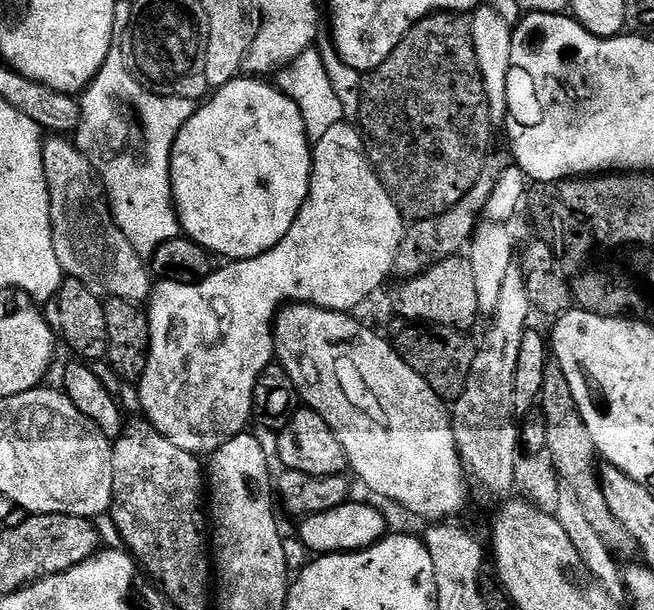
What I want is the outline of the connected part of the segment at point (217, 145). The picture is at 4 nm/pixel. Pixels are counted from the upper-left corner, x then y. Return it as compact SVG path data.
M237 78L226 82L226 86L215 89L197 107L196 113L188 119L186 126L182 126L172 147L172 202L176 205L176 217L180 219L183 235L187 239L198 242L198 246L202 246L207 252L217 257L225 256L223 259L228 262L258 258L258 254L266 254L266 250L278 246L278 242L286 238L286 230L294 226L294 218L298 218L300 208L308 197L308 187L312 177L312 149L313 145L306 134L306 126L302 122L302 114L298 106L294 106L294 102L286 98L286 94L279 92L275 83L264 78Z

